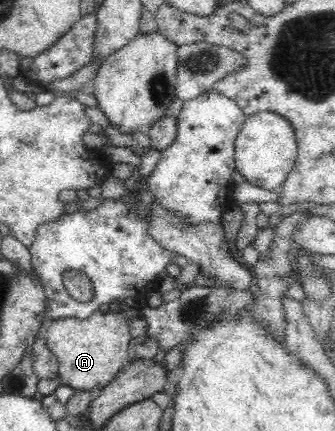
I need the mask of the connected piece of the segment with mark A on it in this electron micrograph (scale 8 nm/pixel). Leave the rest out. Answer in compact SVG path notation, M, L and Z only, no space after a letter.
M98 310L84 320L76 318L52 319L46 324L46 347L59 362L59 382L75 390L94 394L103 389L123 369L128 361L130 330L122 313L103 313Z

